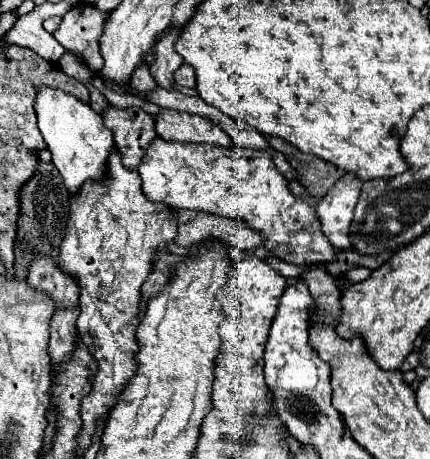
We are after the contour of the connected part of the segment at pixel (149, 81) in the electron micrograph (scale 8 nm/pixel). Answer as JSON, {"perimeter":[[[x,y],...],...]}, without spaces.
{"perimeter":[[[143,62],[143,64],[139,64],[139,66],[137,66],[137,70],[133,72],[131,86],[139,90],[141,98],[145,96],[145,92],[151,92],[151,90],[157,86],[157,82],[155,82],[155,80],[153,80],[153,76],[149,74],[149,66],[147,66],[145,62]]]}

